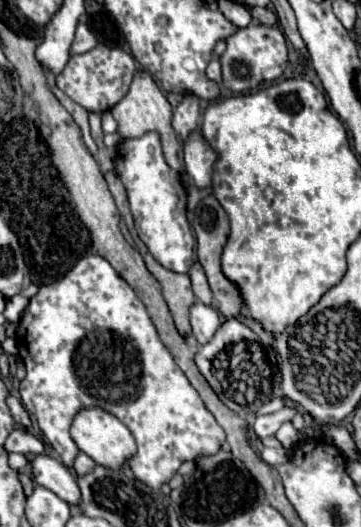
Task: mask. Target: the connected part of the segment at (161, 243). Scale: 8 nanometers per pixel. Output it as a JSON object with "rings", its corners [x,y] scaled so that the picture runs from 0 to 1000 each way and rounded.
{"rings":[[[410,250],[371,266],[343,266],[327,277],[316,311],[327,334],[349,353],[388,455],[454,509],[471,509],[482,516],[521,516],[537,497],[537,444],[515,414],[515,361],[499,349],[499,330],[482,326],[454,304],[438,250]]]}

